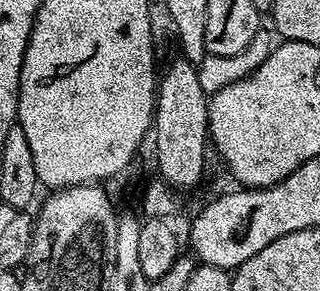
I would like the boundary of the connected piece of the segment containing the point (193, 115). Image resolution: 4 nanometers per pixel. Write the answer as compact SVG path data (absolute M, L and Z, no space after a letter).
M182 55L176 56L176 58L176 61L168 67L167 74L164 77L162 74L161 80L158 82L155 115L153 118L155 165L159 168L158 180L172 190L189 189L202 179L203 155L207 149L209 151L208 144L205 142L205 110L209 100L208 94L203 92L201 83L198 81L198 68Z

